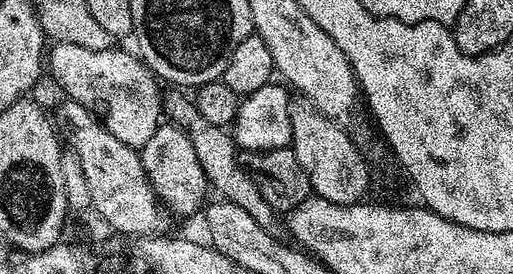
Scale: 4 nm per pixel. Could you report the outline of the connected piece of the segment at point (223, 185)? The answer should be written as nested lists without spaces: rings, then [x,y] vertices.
[[[171,92],[175,94],[167,94],[163,100],[163,114],[166,115],[174,125],[180,126],[189,136],[189,140],[193,140],[193,152],[197,152],[197,160],[201,160],[201,168],[205,168],[205,176],[209,183],[210,189],[215,190],[220,199],[232,202],[242,209],[249,212],[254,220],[263,229],[274,231],[275,218],[277,212],[265,200],[265,196],[261,196],[261,192],[257,188],[255,179],[243,169],[243,163],[240,155],[237,153],[235,139],[224,127],[217,124],[209,124],[209,120],[205,120],[205,116],[201,116],[201,112],[197,112],[194,101],[190,97],[187,98],[186,93]]]

